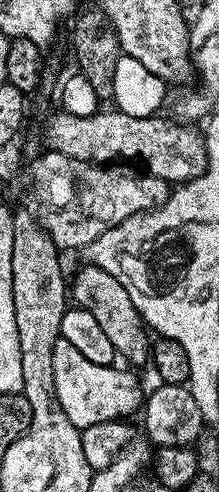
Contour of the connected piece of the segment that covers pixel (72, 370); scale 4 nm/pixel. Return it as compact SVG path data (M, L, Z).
M61 337L56 341L56 349L52 349L52 377L56 377L60 409L64 409L68 421L80 429L113 419L125 420L130 417L126 415L137 412L144 403L144 390L132 372L121 371L118 365L96 365Z

